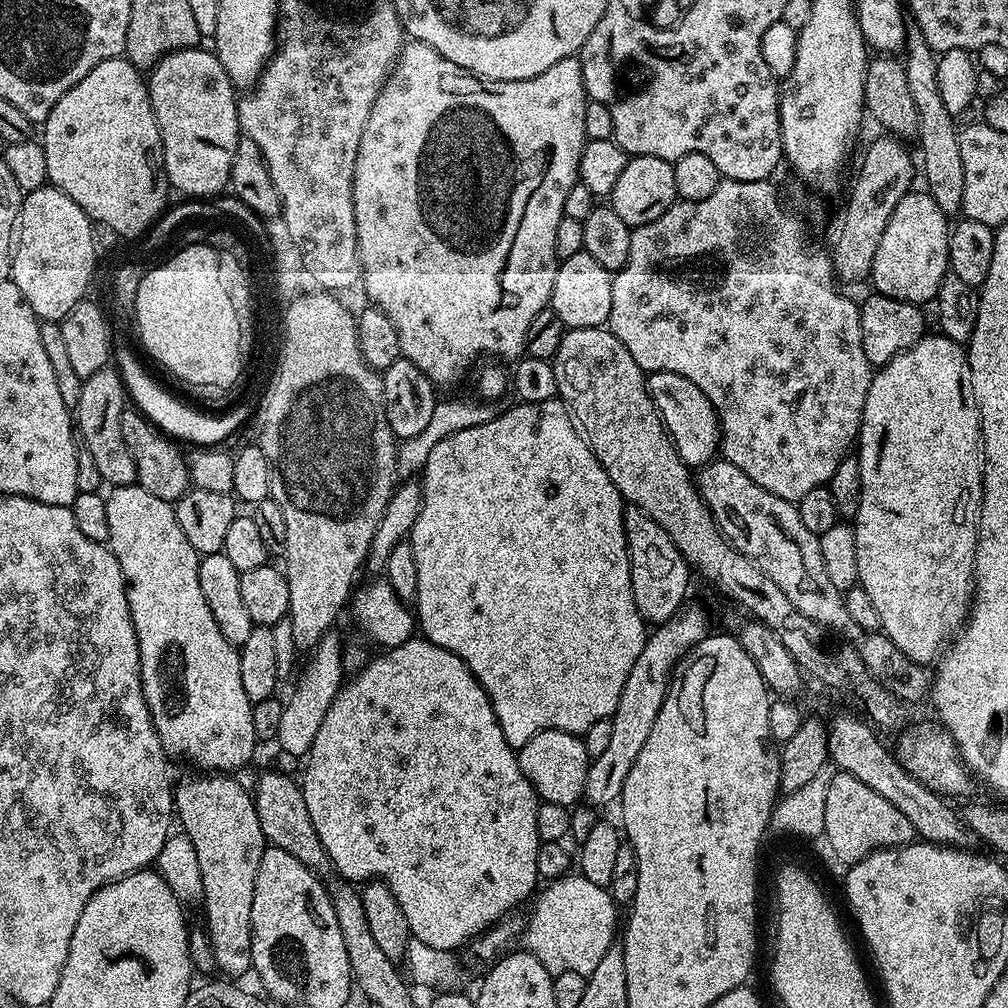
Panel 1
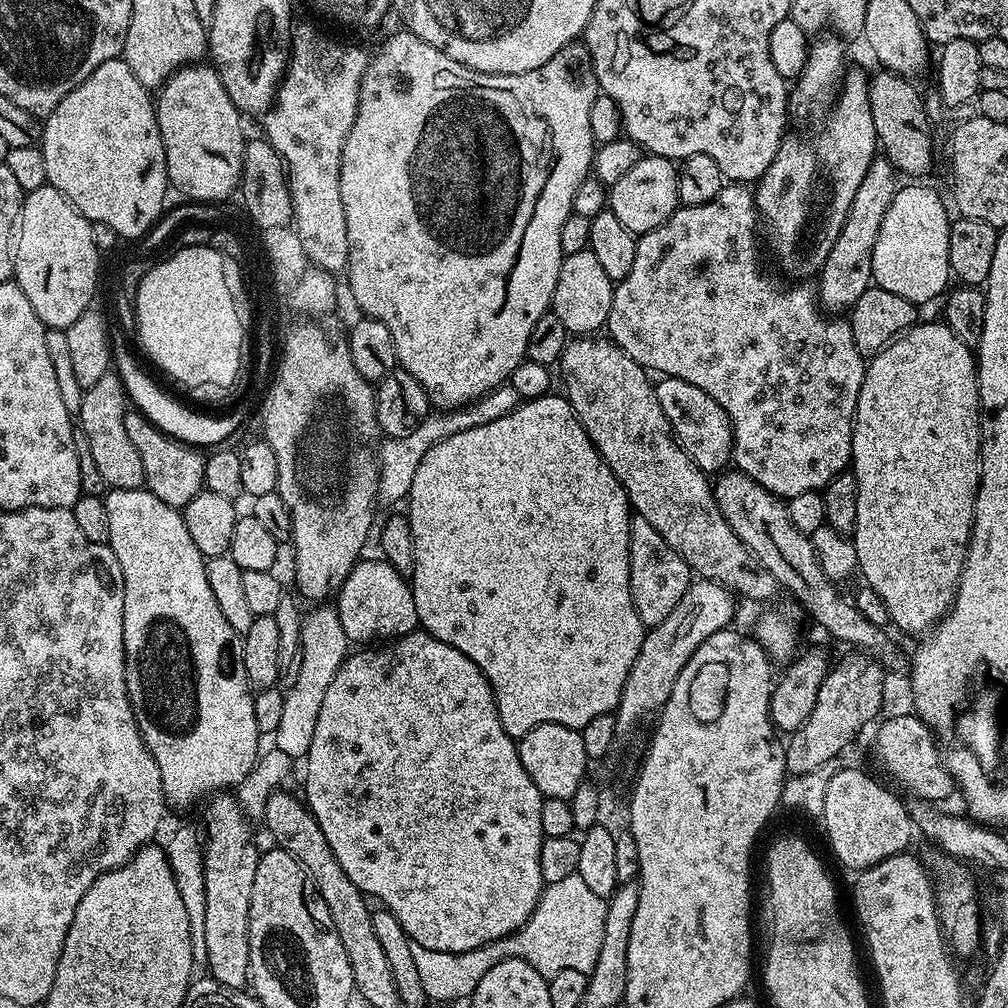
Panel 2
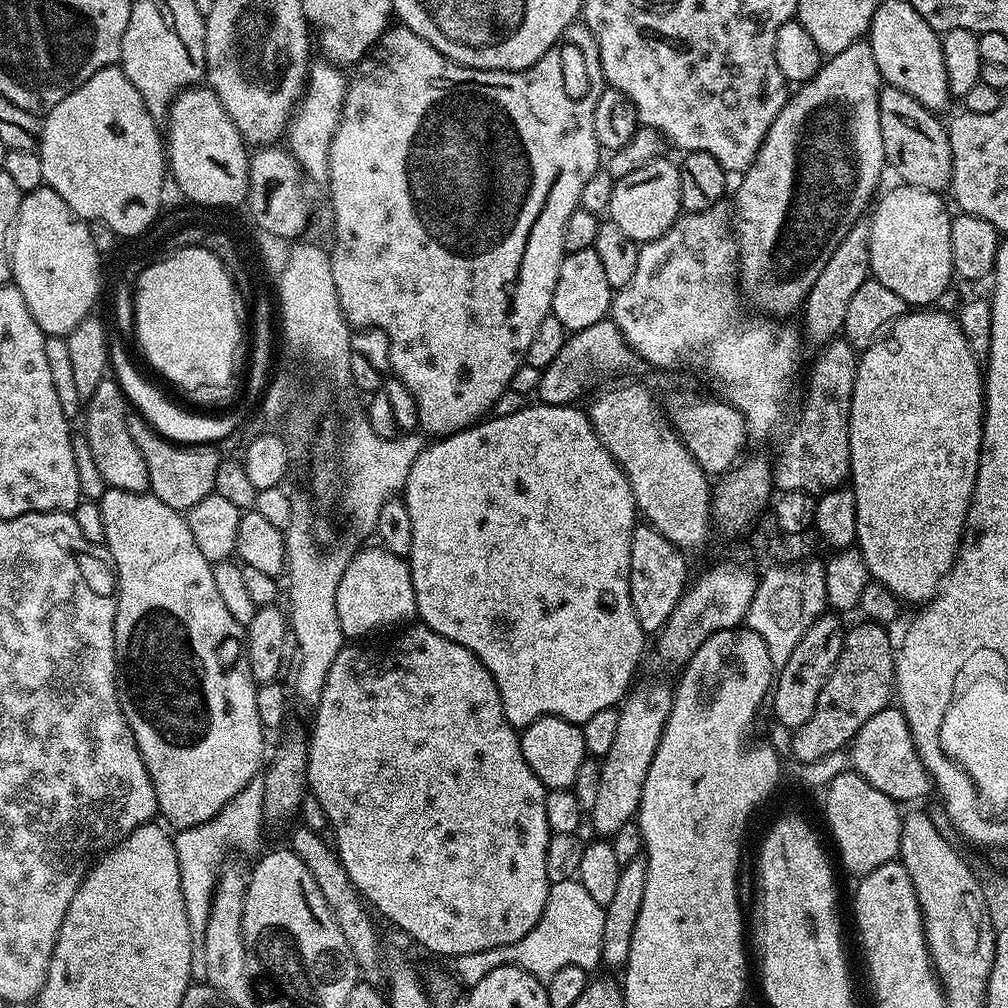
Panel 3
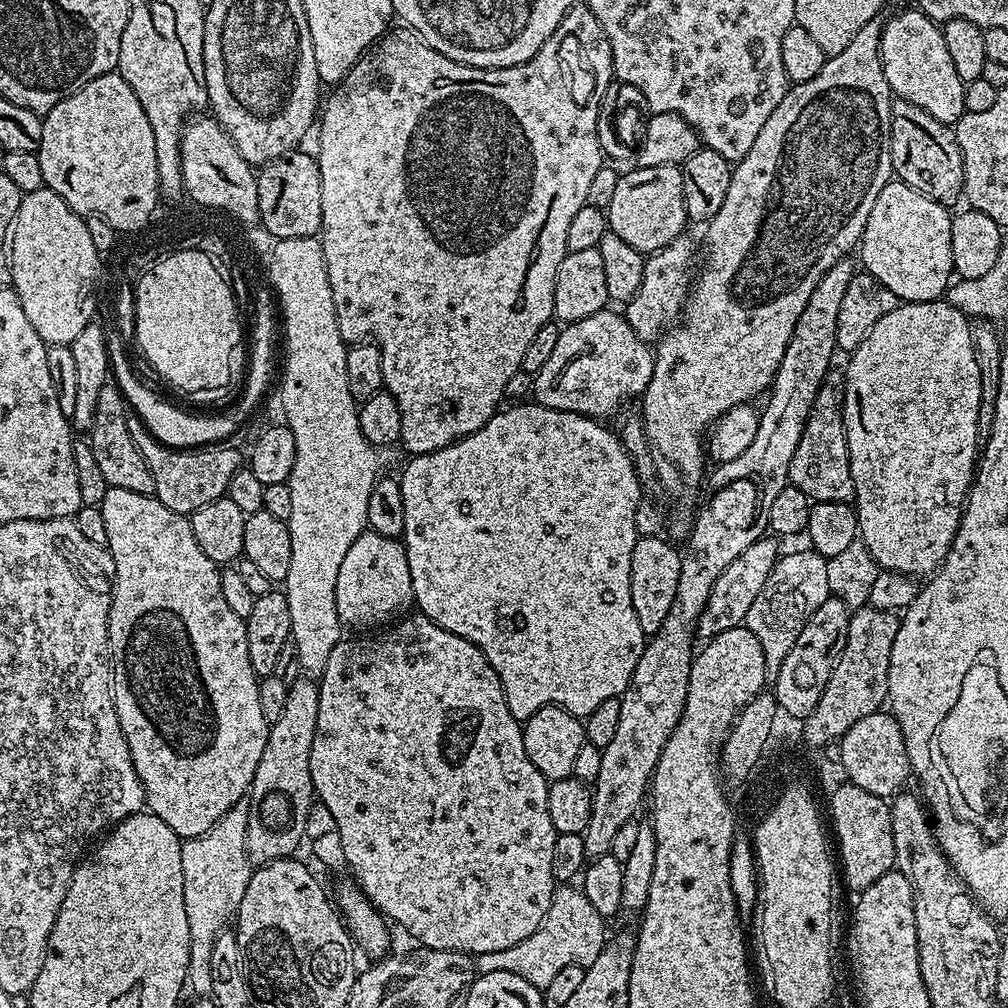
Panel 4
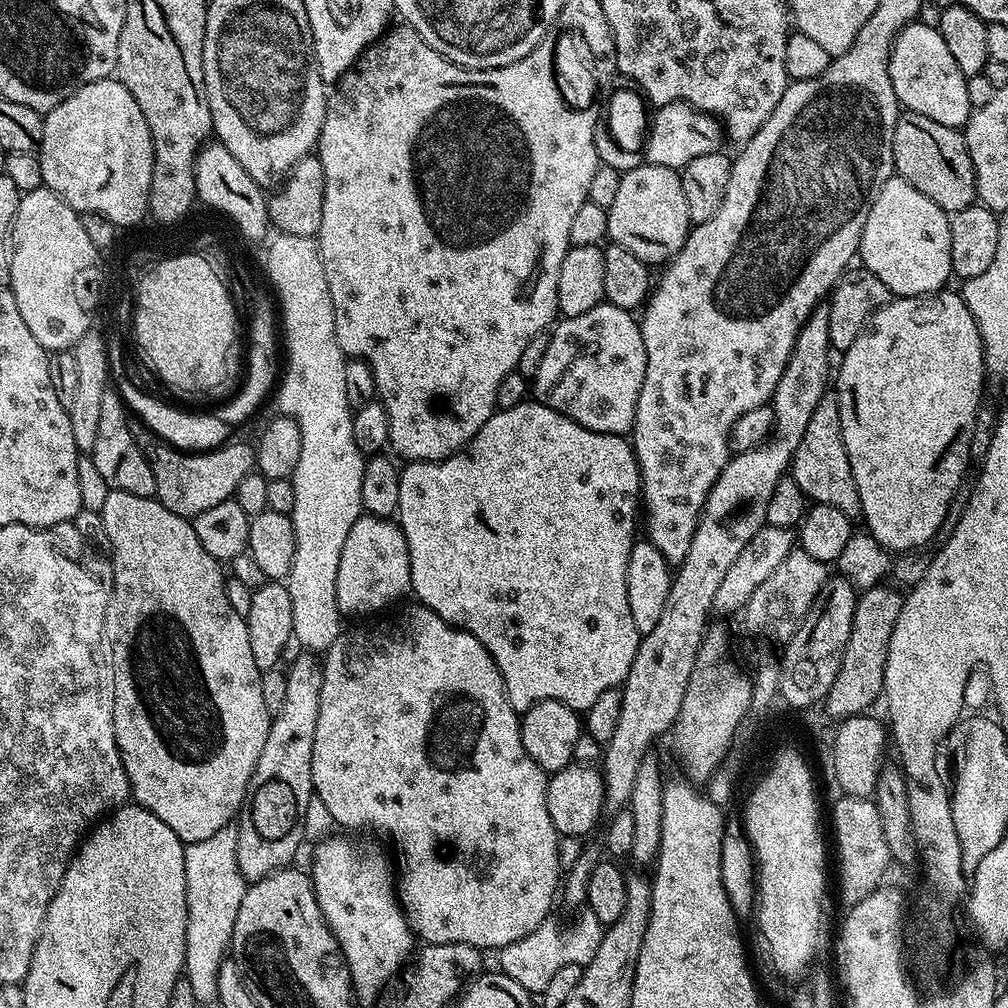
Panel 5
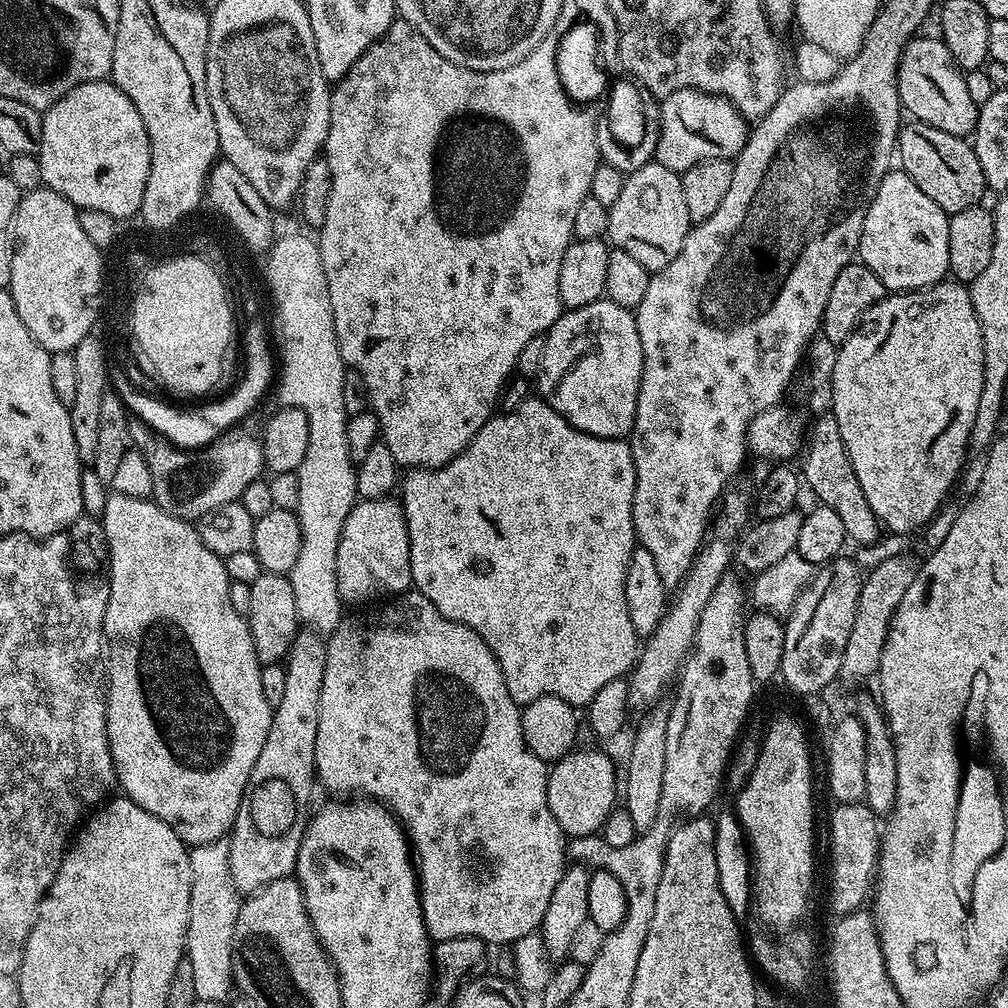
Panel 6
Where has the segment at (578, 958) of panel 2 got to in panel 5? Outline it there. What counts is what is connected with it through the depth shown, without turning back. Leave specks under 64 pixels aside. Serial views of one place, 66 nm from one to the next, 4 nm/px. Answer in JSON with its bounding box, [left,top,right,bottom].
[499,910,605,994]

